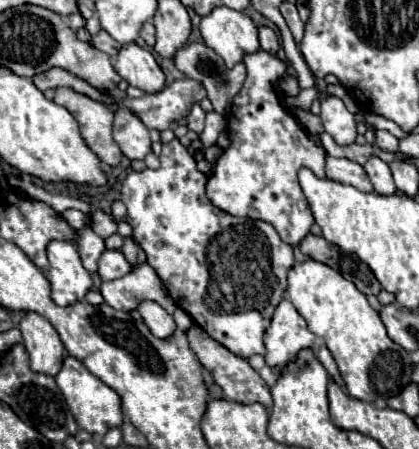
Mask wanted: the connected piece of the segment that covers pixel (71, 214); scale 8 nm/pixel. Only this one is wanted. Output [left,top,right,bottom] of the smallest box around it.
[59,209,87,229]

